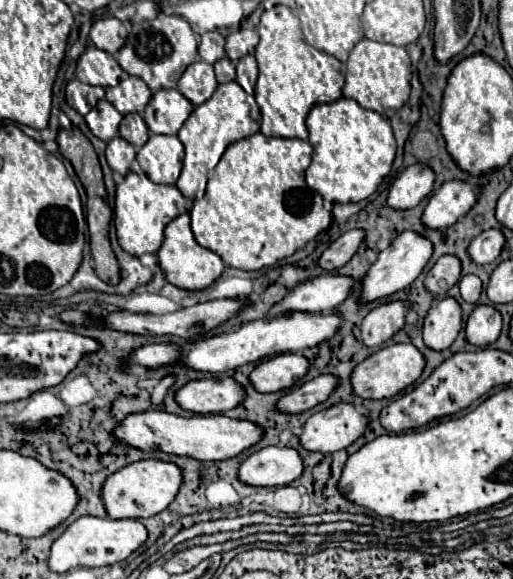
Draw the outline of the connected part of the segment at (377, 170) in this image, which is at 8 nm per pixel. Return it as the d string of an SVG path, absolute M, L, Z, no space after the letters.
M340 97L334 103L316 105L306 117L310 145L314 147L312 163L306 169L306 183L318 191L324 201L350 203L370 197L382 179L390 173L396 141L390 123L376 111L360 107L354 99Z

